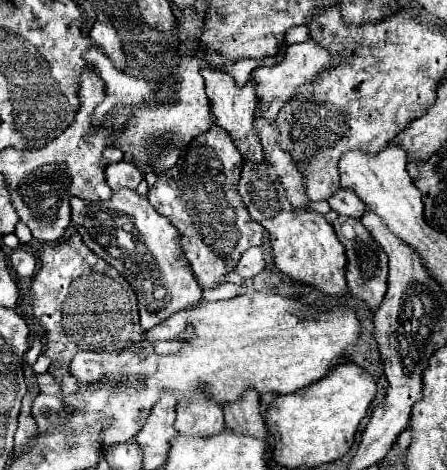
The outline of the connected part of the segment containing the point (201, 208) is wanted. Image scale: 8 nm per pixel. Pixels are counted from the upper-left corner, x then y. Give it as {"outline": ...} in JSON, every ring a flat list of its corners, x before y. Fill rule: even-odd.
{"outline":[[210,125,206,133,190,141,172,169,158,175,154,187,148,191,150,205,180,231,184,255,202,289,220,285,224,277,236,269,242,253,264,241,264,227,248,215,236,191,240,163,242,155,228,131]]}

